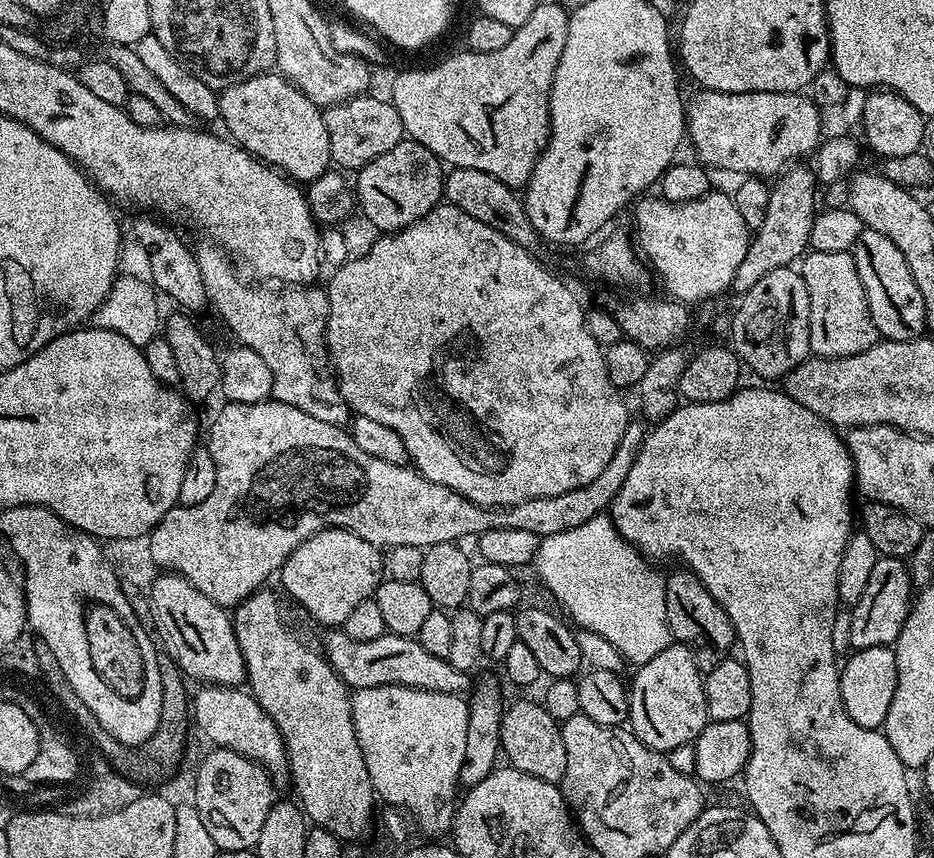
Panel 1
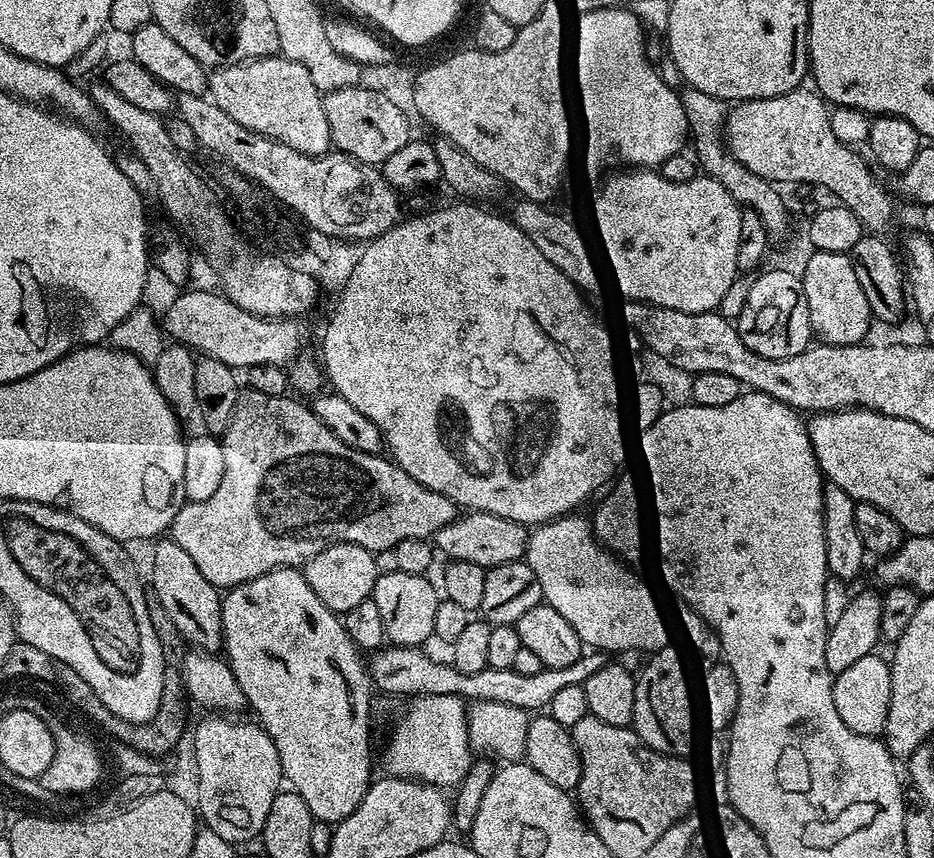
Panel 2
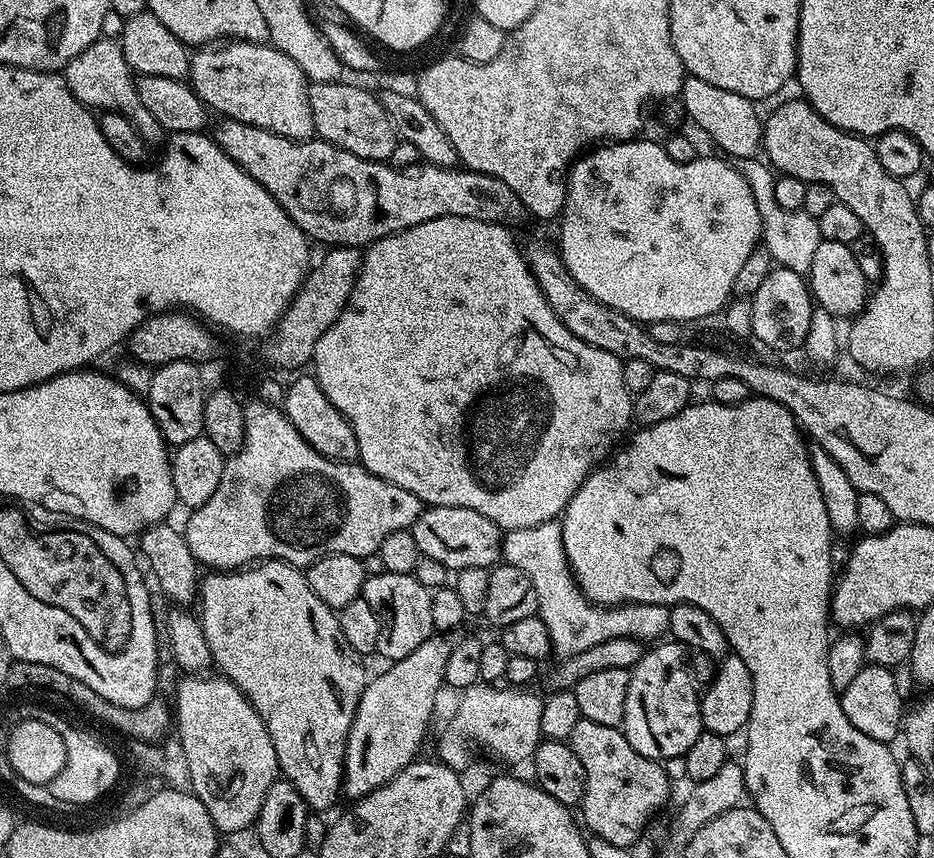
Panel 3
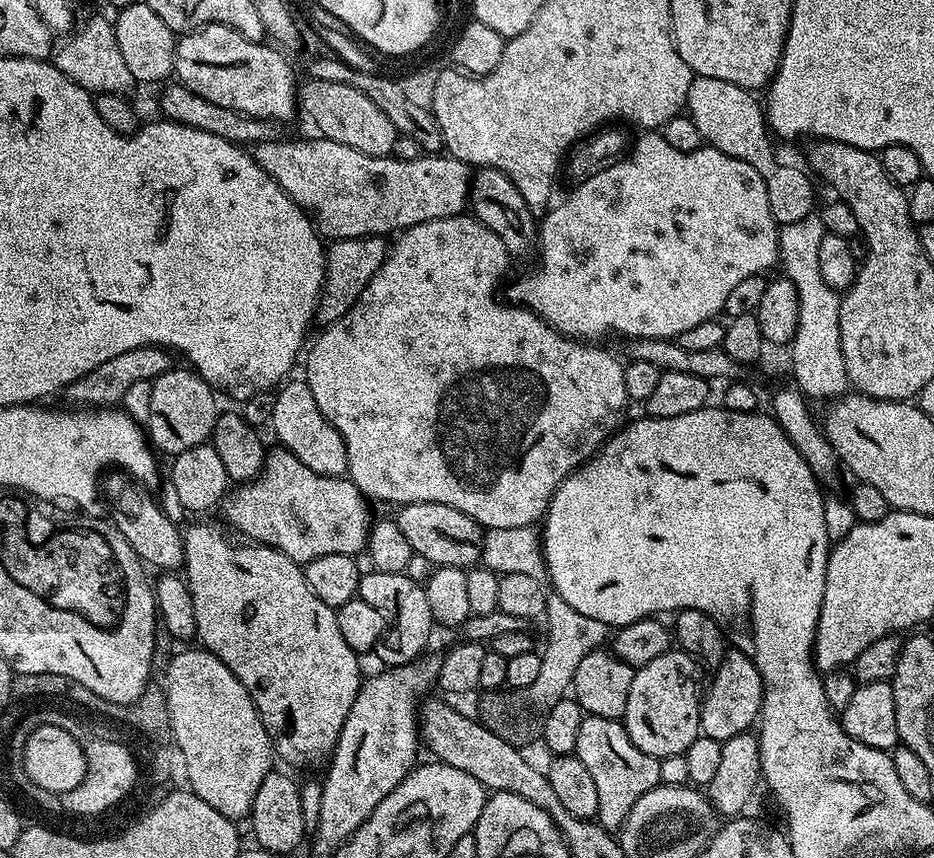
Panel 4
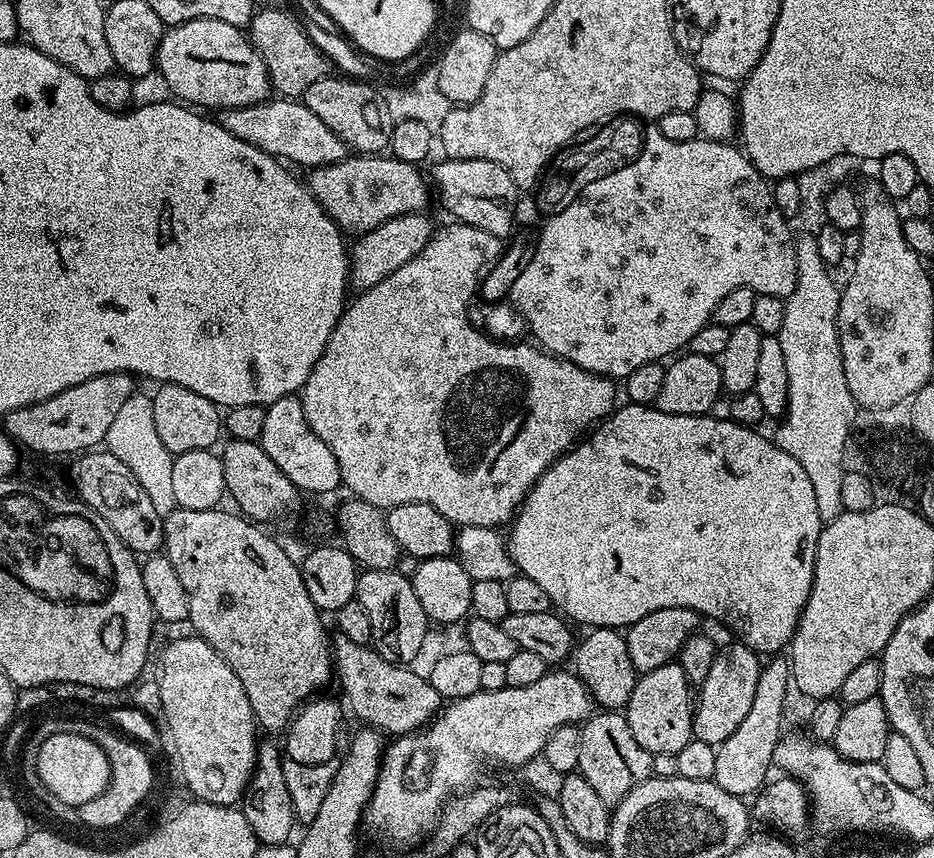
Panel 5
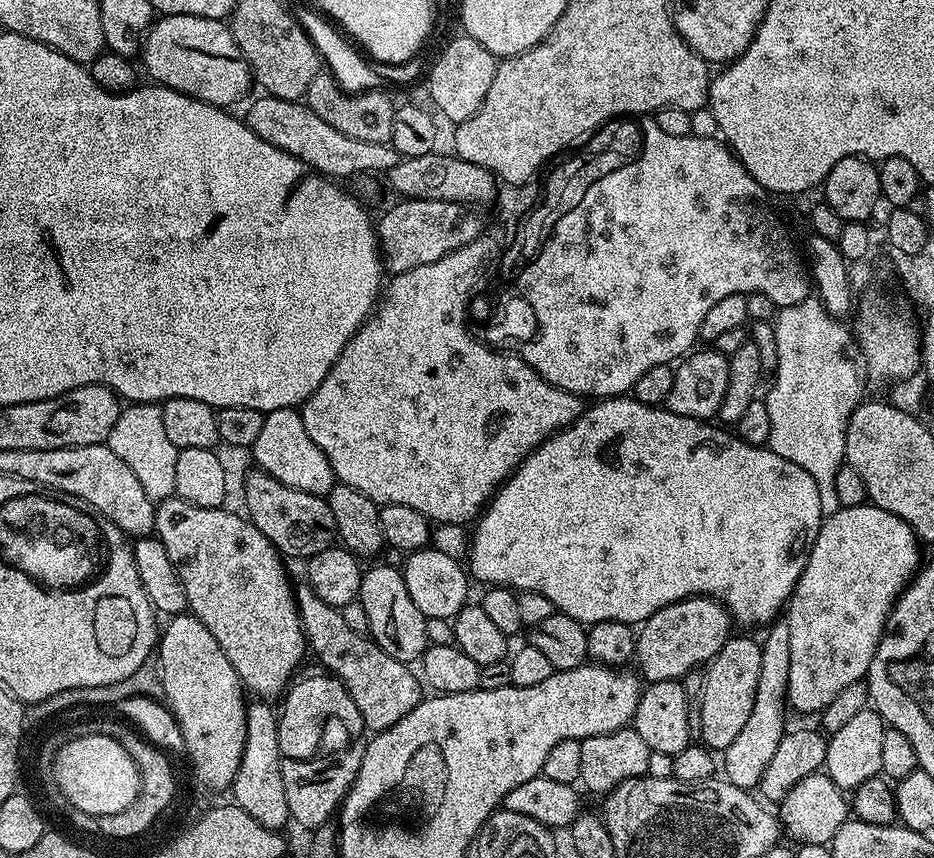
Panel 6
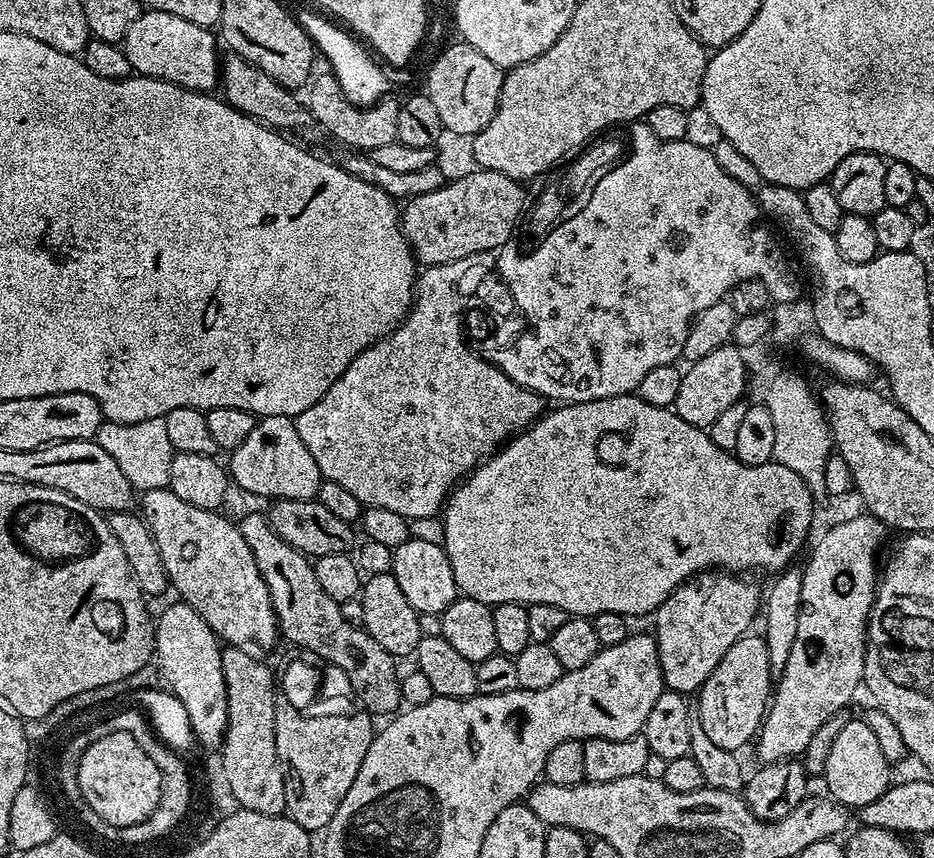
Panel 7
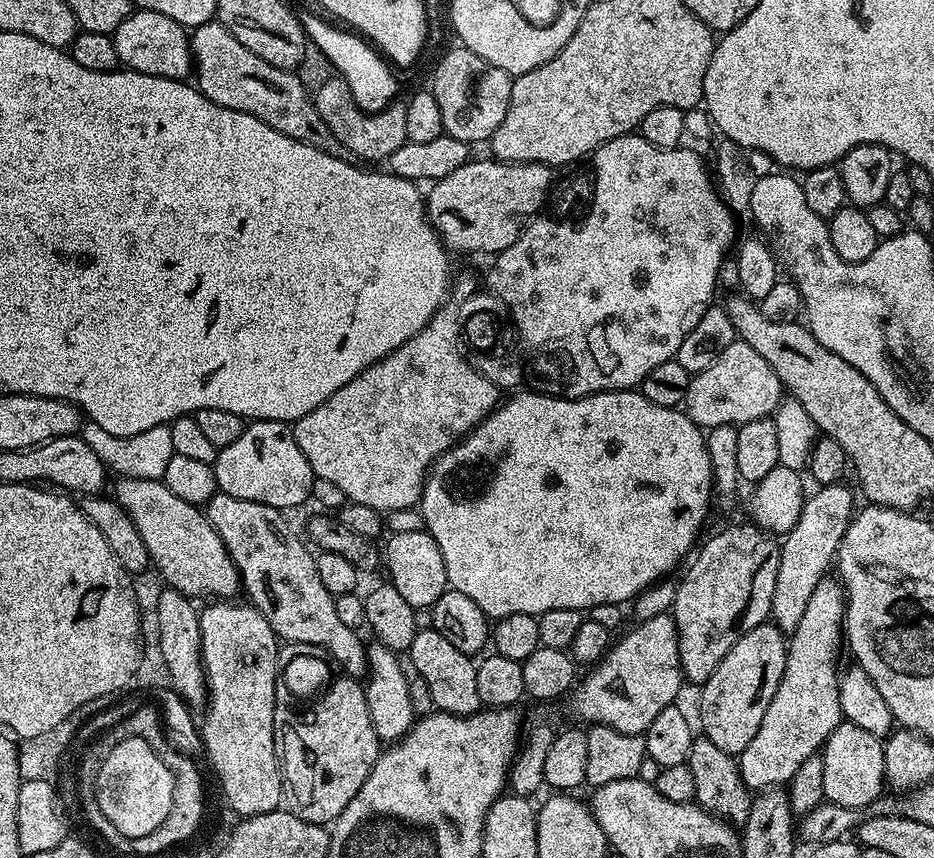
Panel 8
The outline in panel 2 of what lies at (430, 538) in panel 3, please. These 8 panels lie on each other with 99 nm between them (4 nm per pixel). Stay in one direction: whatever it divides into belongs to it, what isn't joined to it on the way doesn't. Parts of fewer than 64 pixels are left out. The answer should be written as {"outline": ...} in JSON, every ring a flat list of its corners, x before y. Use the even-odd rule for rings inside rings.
{"outline":[[469,511,467,514,457,515,446,526,434,533,434,548,449,561,461,560,462,562,474,562,474,566,485,570,494,566,502,566,506,562,524,560,524,547,528,544,529,529,518,522,510,522,510,518,498,518,498,514,486,514,485,512]]}

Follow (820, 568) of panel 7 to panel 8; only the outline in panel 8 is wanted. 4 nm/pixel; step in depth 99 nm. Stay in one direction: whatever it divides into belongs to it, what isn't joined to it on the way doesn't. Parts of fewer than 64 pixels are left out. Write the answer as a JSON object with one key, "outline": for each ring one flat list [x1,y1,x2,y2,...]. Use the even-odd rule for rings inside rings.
{"outline":[[825,578,818,582,818,590,814,590,810,603,802,614,802,622,798,622,798,626,790,634,782,682,778,682,778,690,774,698,770,698,770,706,766,706,766,714,762,717,762,726,758,726,758,734,754,734,750,746,746,746,746,750,738,754,742,782,749,790,767,790,787,785,788,780,794,778,794,770,798,770,798,766,802,766,806,758,817,755,833,730,842,723,838,702,840,672,836,668,836,659,840,656,840,648,842,652,845,603,844,589,839,579]]}

